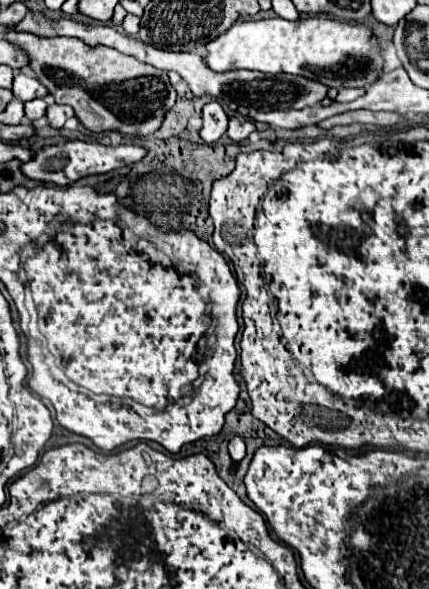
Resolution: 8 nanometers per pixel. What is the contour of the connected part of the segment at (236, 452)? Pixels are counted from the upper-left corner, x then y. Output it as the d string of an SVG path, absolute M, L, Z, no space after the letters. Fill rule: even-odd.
M232 437L230 439L230 445L228 445L228 451L230 451L230 457L238 463L244 455L246 455L246 443L244 443L244 439L242 437Z

